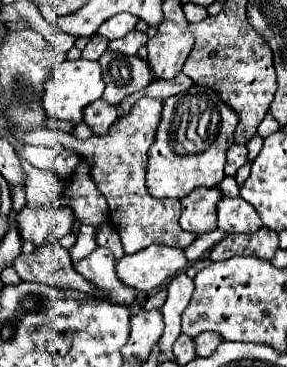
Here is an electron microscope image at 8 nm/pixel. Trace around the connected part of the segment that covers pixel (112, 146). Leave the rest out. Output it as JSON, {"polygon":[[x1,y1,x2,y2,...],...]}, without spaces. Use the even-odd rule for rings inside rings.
{"polygon":[[142,97,132,105,130,115,124,119,118,119,104,137,90,137,86,141,76,139,74,135,56,131,56,137,62,145,68,145,70,149,76,149,88,165,90,165,90,177,96,183,96,189,106,197,110,205,110,225,120,233,124,253,138,253,140,249,146,249,152,243,168,245,168,247,188,247,196,235,180,229,178,217,180,217,180,201,156,201,154,197,148,197,148,191,144,189,144,165,148,161,148,149,152,145,152,137,156,133,156,125,162,117,162,99,150,99]]}

